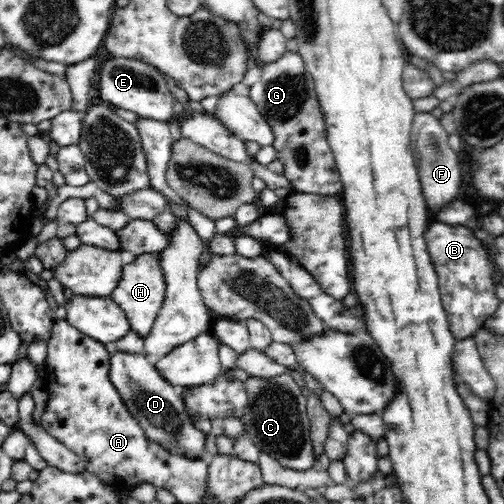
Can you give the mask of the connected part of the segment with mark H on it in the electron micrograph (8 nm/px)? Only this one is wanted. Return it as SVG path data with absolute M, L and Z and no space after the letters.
M143 252L136 255L132 262L125 264L122 278L111 297L124 309L126 317L130 319L132 332L148 336L166 298L166 279L164 279L164 269L160 265L160 253Z

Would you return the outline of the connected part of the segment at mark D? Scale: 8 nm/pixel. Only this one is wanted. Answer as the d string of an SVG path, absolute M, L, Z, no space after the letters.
M112 352L107 358L107 377L150 440L170 449L172 453L199 458L196 454L206 446L204 441L207 436L194 427L186 412L181 397L183 387L172 386L143 353Z

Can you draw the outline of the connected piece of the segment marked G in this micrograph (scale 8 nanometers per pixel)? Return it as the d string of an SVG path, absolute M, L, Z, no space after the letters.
M286 50L285 54L277 62L264 64L262 80L251 87L249 98L256 104L263 118L272 126L274 135L276 135L273 147L276 149L277 159L284 163L285 177L290 182L293 191L341 196L342 182L327 141L327 125L319 106L315 83L306 69L304 58L299 52L288 52Z

